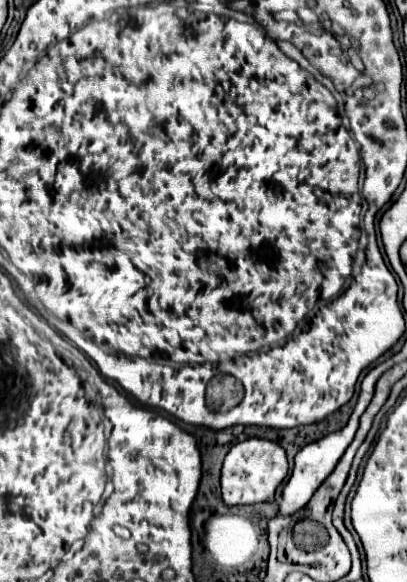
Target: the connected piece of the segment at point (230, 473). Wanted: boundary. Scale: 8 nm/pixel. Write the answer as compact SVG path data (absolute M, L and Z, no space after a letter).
M248 439L234 445L222 463L220 469L220 489L226 505L254 505L270 501L276 493L276 487L284 481L288 473L288 461L284 449L275 441L268 439Z

